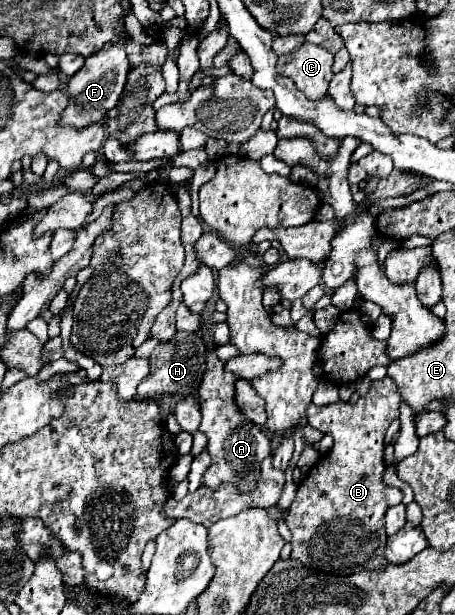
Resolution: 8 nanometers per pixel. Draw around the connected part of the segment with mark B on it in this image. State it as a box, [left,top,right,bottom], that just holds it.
[266,377,402,575]

